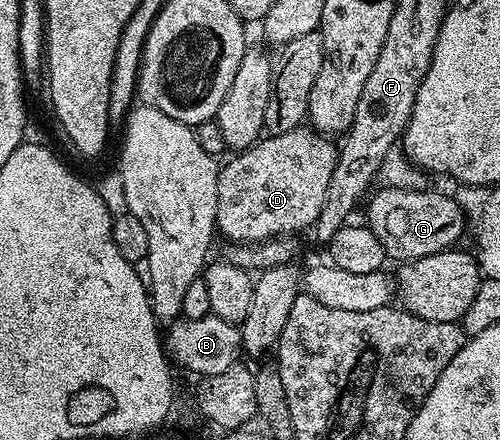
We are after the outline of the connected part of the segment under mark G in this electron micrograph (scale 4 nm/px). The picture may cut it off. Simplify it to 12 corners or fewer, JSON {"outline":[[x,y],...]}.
{"outline":[[430,188],[369,195],[387,259],[457,247],[468,215]]}

